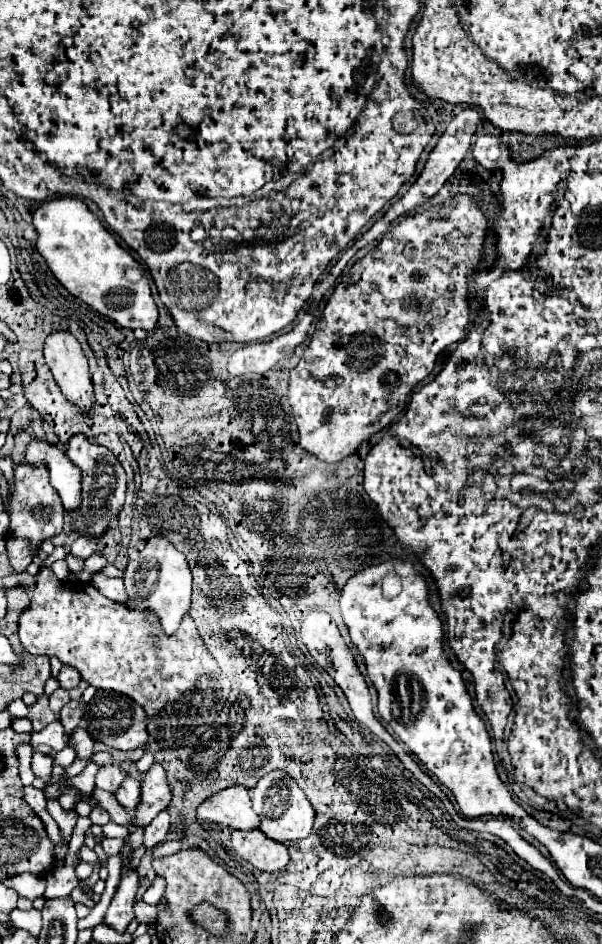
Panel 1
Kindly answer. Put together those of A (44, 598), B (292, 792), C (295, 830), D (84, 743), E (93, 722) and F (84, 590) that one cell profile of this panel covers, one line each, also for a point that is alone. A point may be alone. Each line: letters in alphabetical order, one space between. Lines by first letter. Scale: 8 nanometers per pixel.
A F
B C
D
E

